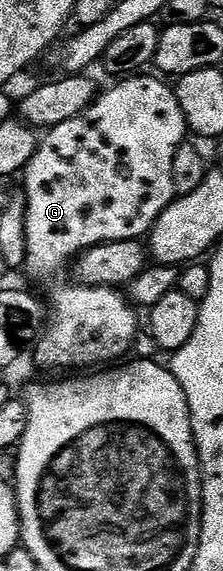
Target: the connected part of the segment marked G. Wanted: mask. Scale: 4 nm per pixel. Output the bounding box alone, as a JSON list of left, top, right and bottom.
[25,76,188,278]

